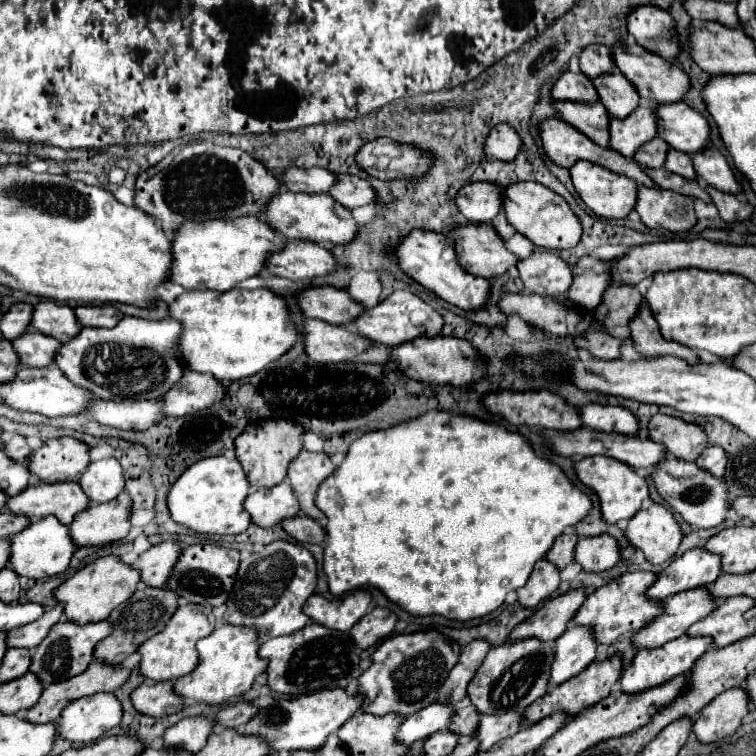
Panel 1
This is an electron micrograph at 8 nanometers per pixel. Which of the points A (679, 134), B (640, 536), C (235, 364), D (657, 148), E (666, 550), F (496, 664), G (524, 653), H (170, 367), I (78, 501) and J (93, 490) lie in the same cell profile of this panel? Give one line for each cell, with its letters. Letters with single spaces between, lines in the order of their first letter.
A
B E
C
D
F G
H
I
J

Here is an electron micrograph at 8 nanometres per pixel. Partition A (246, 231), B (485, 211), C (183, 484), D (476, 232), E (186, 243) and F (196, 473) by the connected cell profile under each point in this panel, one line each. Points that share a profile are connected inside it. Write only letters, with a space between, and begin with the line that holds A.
A E
B
C F
D

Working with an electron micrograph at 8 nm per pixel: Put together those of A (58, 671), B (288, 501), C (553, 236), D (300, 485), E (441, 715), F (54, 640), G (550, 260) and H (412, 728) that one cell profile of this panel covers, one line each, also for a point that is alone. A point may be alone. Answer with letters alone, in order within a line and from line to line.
A F
B
C
D
E H
G

